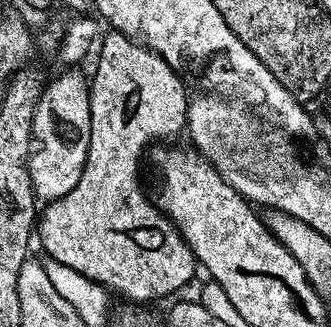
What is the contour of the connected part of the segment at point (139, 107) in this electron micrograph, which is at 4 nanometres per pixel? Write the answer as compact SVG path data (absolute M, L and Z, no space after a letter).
M106 33L100 39L100 48L97 71L93 78L91 74L89 87L91 144L83 176L79 176L79 184L75 184L67 196L56 198L40 211L35 230L38 235L41 233L41 246L52 261L83 272L83 276L95 280L114 295L122 294L125 297L122 299L130 303L153 304L149 302L183 289L192 280L195 259L180 230L161 213L154 199L141 191L141 178L137 173L141 170L141 157L152 142L173 138L186 129L191 96L185 92L174 66L127 35Z

